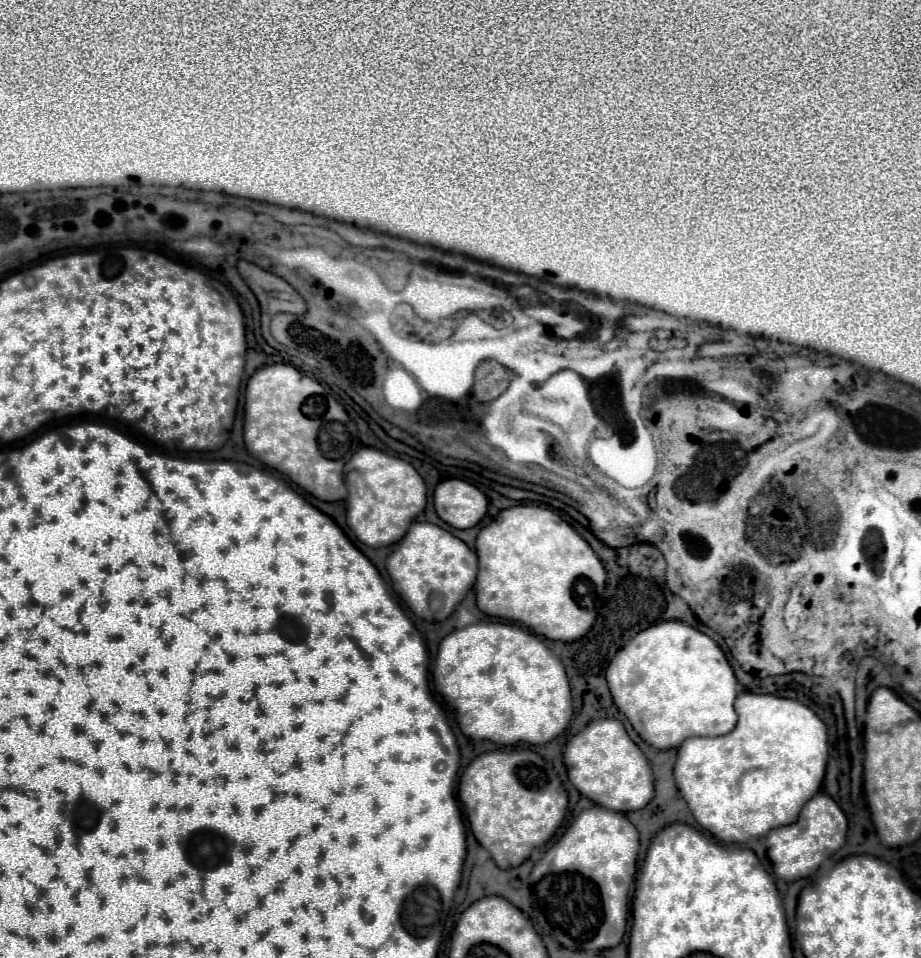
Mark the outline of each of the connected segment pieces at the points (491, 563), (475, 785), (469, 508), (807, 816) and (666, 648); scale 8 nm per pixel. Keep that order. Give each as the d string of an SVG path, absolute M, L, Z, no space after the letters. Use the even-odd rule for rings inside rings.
M516 505L504 509L488 523L476 539L478 553L478 579L476 579L476 603L478 609L492 617L504 617L520 621L532 627L536 633L572 643L588 633L596 619L596 597L606 587L606 571L592 547L554 511L530 505Z
M526 747L490 751L476 757L460 777L458 797L468 811L474 837L490 851L500 869L518 867L532 849L548 843L568 809L568 793L552 765Z
M446 479L434 491L434 507L448 525L468 529L486 515L488 499L480 489L462 479Z
M816 793L804 805L794 825L772 829L766 835L766 847L768 847L768 857L772 861L774 875L788 883L814 875L820 869L822 861L844 845L846 829L848 829L848 821L840 811L840 807L836 807L834 799L824 793Z
M662 621L640 631L614 655L606 679L616 707L630 719L638 735L656 749L676 749L684 739L694 735L726 735L738 721L734 711L734 699L738 695L736 677L724 651L708 635L684 621Z

